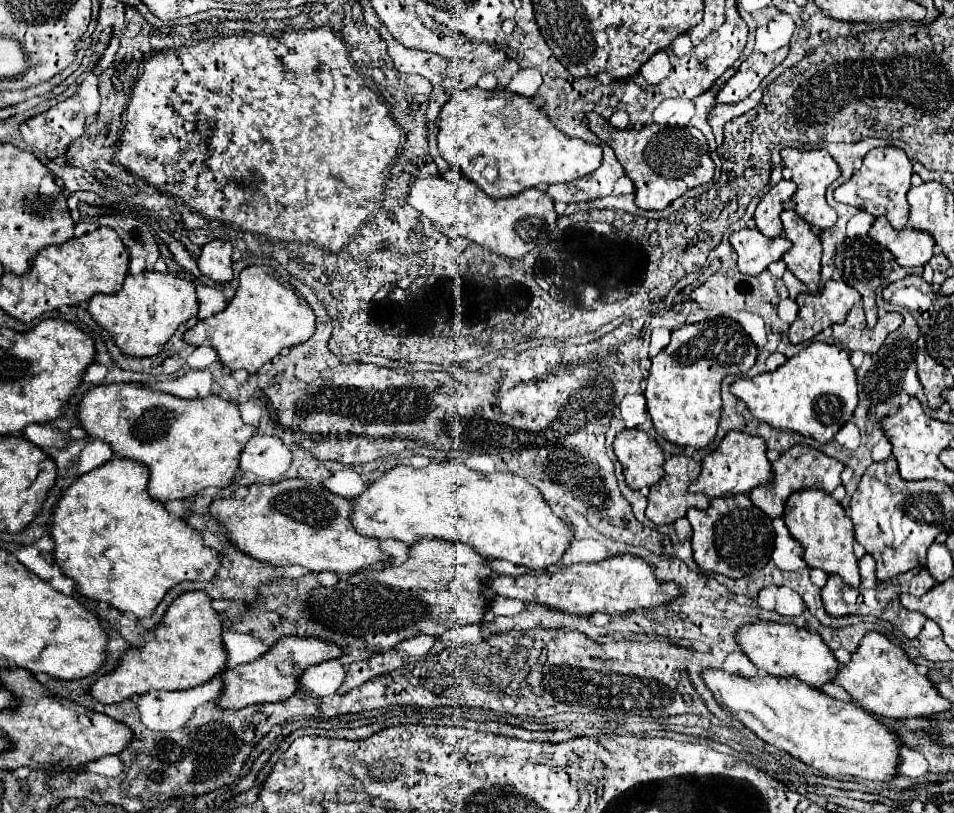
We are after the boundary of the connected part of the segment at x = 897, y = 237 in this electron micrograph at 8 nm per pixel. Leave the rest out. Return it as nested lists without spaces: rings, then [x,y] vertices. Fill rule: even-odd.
[[[876,217],[868,235],[894,253],[896,261],[902,267],[922,267],[930,261],[934,239],[930,233],[916,231],[916,229],[892,229],[886,217]]]

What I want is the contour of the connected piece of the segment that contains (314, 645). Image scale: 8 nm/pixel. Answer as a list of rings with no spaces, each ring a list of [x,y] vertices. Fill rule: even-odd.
[[[284,637],[254,663],[226,669],[220,675],[224,679],[224,693],[218,699],[220,701],[218,705],[228,709],[242,709],[266,701],[284,701],[298,691],[298,679],[308,667],[330,659],[338,659],[342,655],[344,655],[342,647],[338,647],[336,643],[322,641],[318,637]]]

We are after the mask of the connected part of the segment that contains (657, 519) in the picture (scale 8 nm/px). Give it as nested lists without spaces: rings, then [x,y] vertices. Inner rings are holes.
[[[672,455],[666,463],[664,463],[664,477],[650,487],[650,495],[648,495],[648,507],[646,507],[646,517],[654,523],[654,525],[672,525],[676,519],[686,517],[686,511],[690,507],[696,509],[706,509],[710,505],[710,501],[700,495],[700,493],[688,493],[688,487],[692,481],[698,479],[700,475],[700,465],[686,457],[686,455]]]

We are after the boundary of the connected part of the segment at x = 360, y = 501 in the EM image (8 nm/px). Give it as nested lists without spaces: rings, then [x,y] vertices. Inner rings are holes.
[[[454,461],[430,463],[424,469],[396,465],[380,481],[374,481],[360,497],[352,499],[352,503],[352,525],[362,535],[376,539],[398,539],[408,545],[432,537],[460,541],[472,545],[480,555],[488,559],[508,559],[530,569],[546,569],[560,563],[568,543],[574,537],[574,527],[554,515],[542,493],[526,479],[512,473],[478,473]]]

